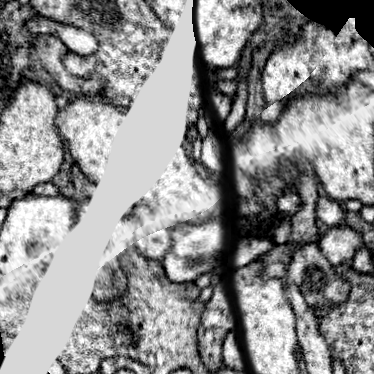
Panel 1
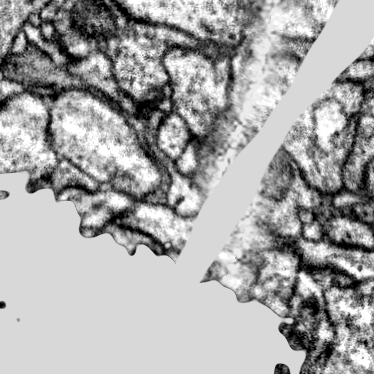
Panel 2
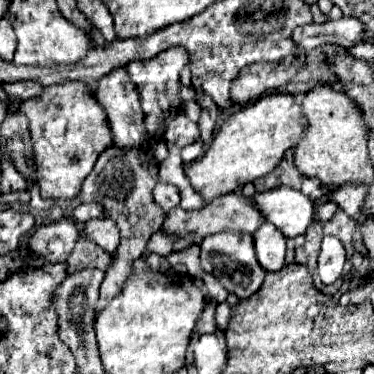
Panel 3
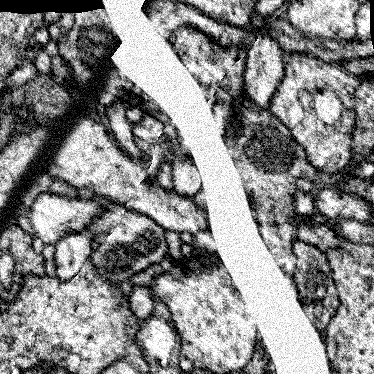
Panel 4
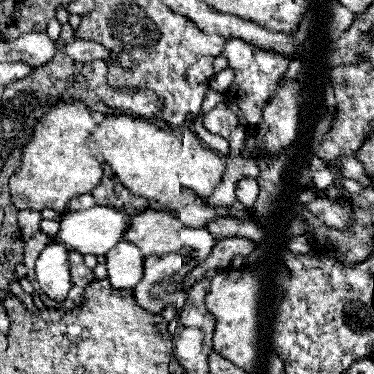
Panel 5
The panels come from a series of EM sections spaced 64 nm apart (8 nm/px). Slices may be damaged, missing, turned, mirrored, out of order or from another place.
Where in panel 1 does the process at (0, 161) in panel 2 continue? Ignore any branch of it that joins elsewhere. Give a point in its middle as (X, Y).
(27, 153)

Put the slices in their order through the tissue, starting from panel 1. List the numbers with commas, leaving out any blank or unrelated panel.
1, 5, 3, 4, 2

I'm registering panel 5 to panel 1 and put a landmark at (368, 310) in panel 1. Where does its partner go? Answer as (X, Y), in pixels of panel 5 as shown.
(315, 292)

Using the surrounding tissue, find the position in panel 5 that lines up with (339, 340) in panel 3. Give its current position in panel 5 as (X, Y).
(44, 355)

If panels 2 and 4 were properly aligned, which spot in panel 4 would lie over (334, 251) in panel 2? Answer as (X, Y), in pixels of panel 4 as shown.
(328, 221)

